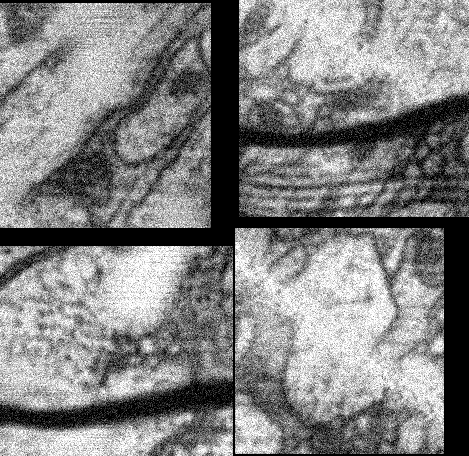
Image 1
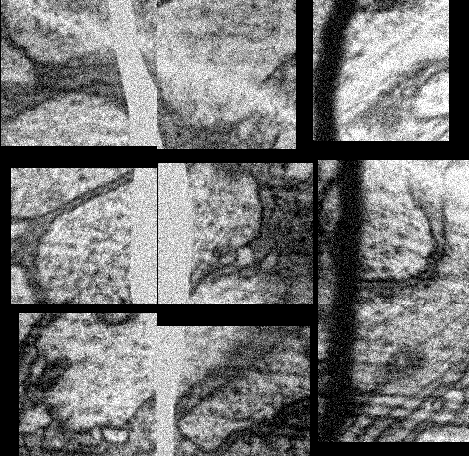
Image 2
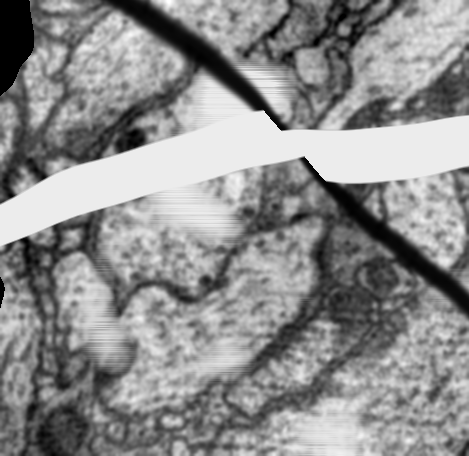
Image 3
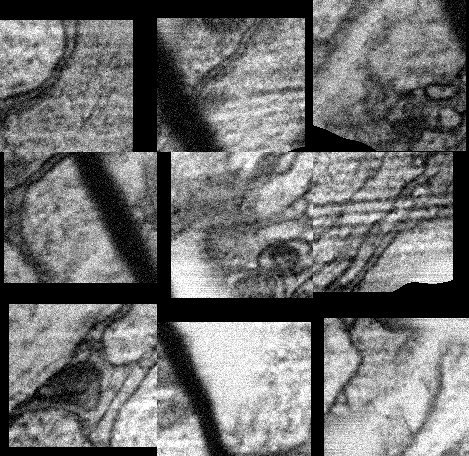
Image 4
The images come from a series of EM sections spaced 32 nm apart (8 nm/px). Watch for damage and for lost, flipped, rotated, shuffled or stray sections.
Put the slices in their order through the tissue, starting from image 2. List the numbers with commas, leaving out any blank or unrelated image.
2, 1, 4, 3

